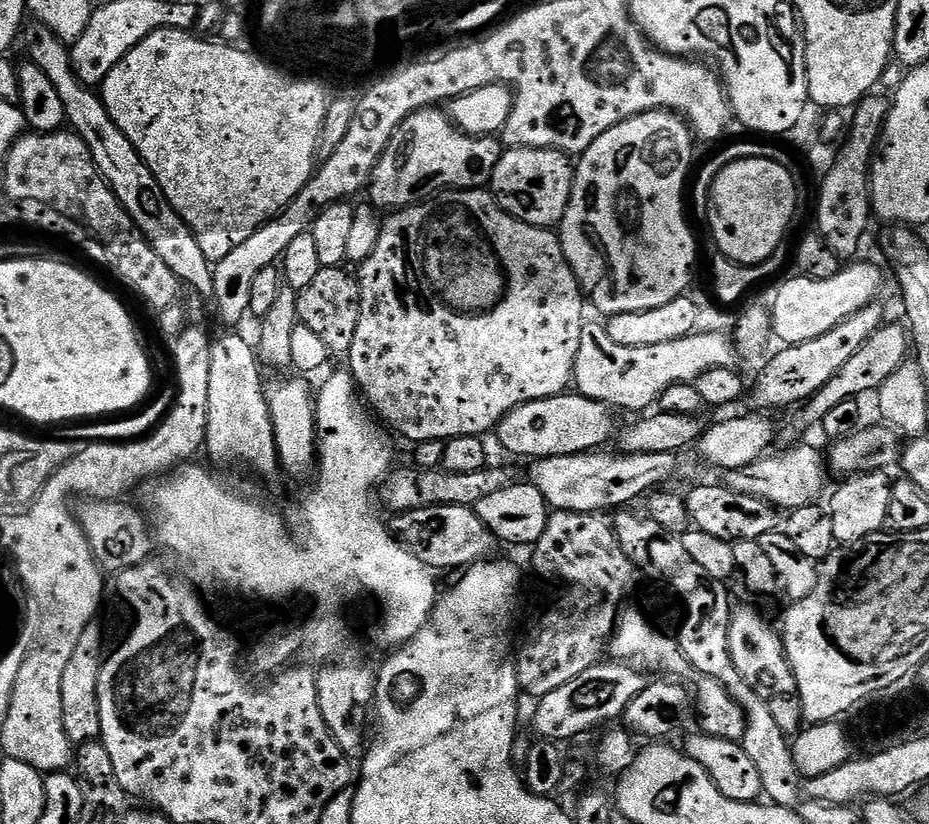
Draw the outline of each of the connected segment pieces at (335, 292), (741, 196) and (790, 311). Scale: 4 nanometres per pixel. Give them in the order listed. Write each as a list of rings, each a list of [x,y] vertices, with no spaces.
[[[343,267],[321,268],[318,278],[298,293],[296,298],[296,315],[299,323],[310,326],[322,342],[326,342],[329,353],[346,354],[352,348],[354,334],[358,330],[360,317],[360,281],[355,275],[344,272]]]
[[[766,158],[736,160],[711,181],[708,220],[712,223],[715,247],[738,264],[764,264],[784,240],[784,231],[796,212],[797,177],[786,166]]]
[[[852,264],[841,267],[834,278],[815,280],[796,274],[776,292],[776,301],[770,304],[772,330],[781,345],[801,344],[814,338],[822,338],[826,330],[834,330],[846,318],[858,314],[867,304],[877,303],[884,276],[872,264]]]

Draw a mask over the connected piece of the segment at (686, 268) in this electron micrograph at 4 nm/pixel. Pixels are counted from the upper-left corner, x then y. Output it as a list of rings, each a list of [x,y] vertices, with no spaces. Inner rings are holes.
[[[643,112],[641,116],[632,116],[623,120],[618,126],[606,130],[602,138],[593,142],[579,157],[574,168],[572,193],[563,220],[558,225],[560,245],[578,278],[584,295],[604,318],[613,316],[632,316],[636,312],[649,312],[655,308],[666,306],[666,302],[674,302],[674,298],[685,295],[689,291],[688,283],[692,280],[692,267],[696,264],[696,240],[688,229],[688,220],[684,217],[684,183],[688,180],[688,171],[692,168],[692,140],[694,133],[687,120],[674,112]]]

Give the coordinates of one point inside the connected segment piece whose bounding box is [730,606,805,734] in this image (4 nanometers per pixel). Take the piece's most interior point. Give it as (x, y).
(758, 651)

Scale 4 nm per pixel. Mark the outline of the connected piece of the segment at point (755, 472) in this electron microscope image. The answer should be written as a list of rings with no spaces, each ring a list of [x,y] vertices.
[[[792,446],[784,450],[781,456],[768,454],[755,460],[750,466],[724,472],[722,484],[738,494],[765,500],[777,510],[791,510],[804,508],[808,504],[816,504],[819,496],[824,492],[826,460],[823,455],[819,456],[814,449],[800,447]]]

